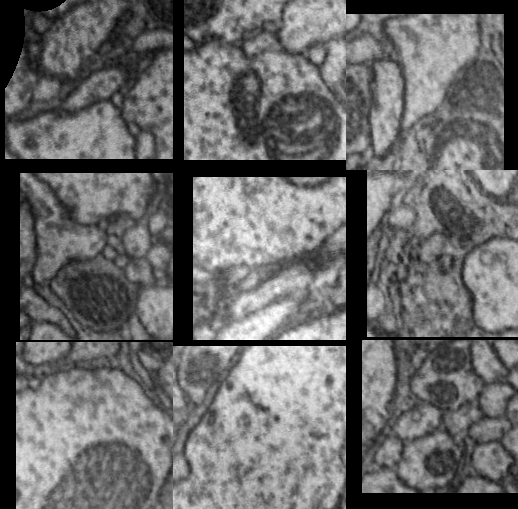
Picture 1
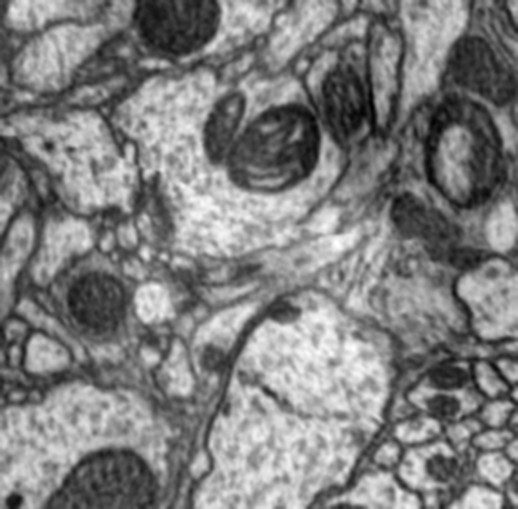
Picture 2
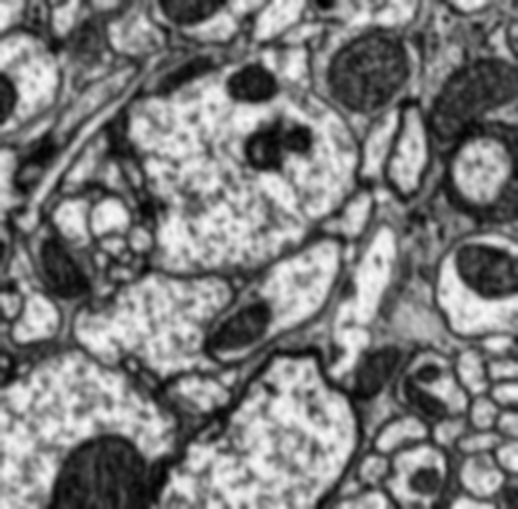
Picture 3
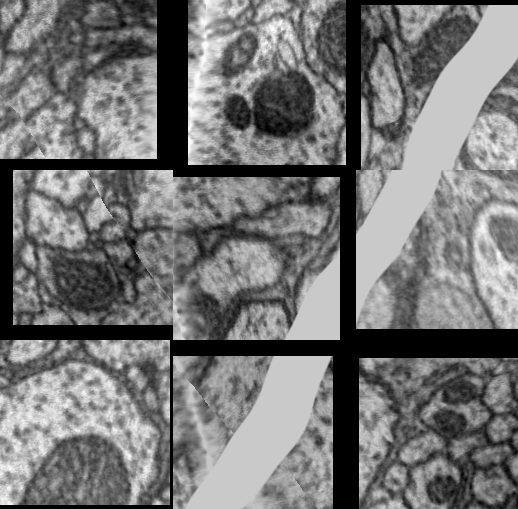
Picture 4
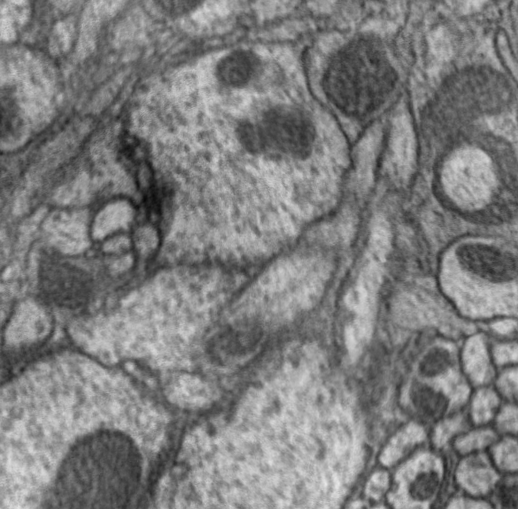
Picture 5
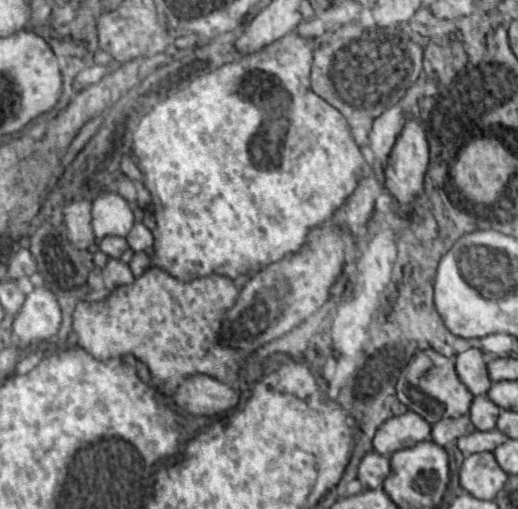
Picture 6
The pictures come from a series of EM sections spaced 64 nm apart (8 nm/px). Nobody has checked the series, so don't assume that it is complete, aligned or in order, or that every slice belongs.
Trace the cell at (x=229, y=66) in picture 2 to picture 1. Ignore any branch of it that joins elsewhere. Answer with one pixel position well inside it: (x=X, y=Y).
(x=264, y=41)

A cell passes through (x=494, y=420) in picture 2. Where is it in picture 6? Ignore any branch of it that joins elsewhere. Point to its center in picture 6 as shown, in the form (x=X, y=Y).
(x=484, y=413)

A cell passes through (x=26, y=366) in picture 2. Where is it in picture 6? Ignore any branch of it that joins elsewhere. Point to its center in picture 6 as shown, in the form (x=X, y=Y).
(x=41, y=317)

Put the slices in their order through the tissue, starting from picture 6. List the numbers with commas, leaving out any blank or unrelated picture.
6, 3, 5, 4, 1, 2

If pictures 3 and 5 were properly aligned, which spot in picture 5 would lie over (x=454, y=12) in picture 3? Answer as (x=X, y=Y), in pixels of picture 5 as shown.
(x=443, y=20)

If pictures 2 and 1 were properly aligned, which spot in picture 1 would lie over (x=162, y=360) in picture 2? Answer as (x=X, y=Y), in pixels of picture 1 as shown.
(x=160, y=366)

